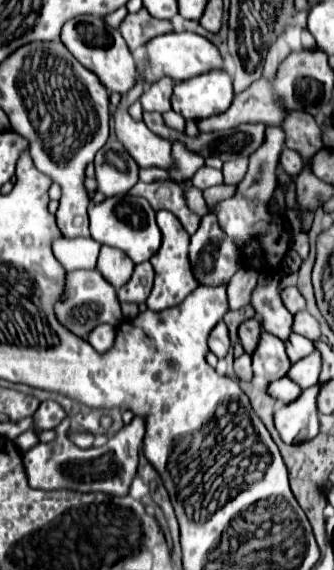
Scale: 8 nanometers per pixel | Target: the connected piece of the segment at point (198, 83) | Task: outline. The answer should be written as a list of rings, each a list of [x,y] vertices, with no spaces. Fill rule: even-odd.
[[[209,71],[173,87],[173,111],[189,119],[205,119],[229,109],[233,101],[233,85],[227,71]]]

